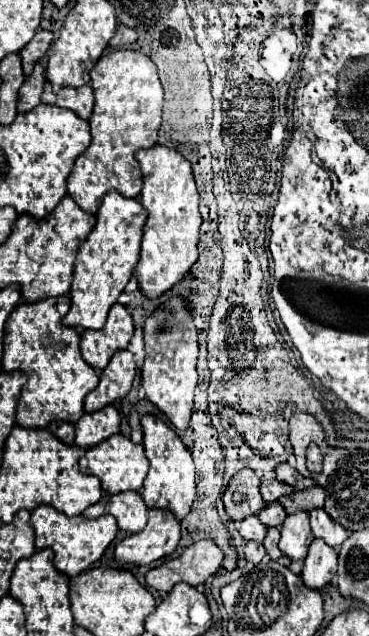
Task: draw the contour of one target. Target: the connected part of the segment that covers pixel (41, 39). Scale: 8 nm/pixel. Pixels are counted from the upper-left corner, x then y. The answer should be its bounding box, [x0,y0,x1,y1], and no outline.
[19,30,53,76]

